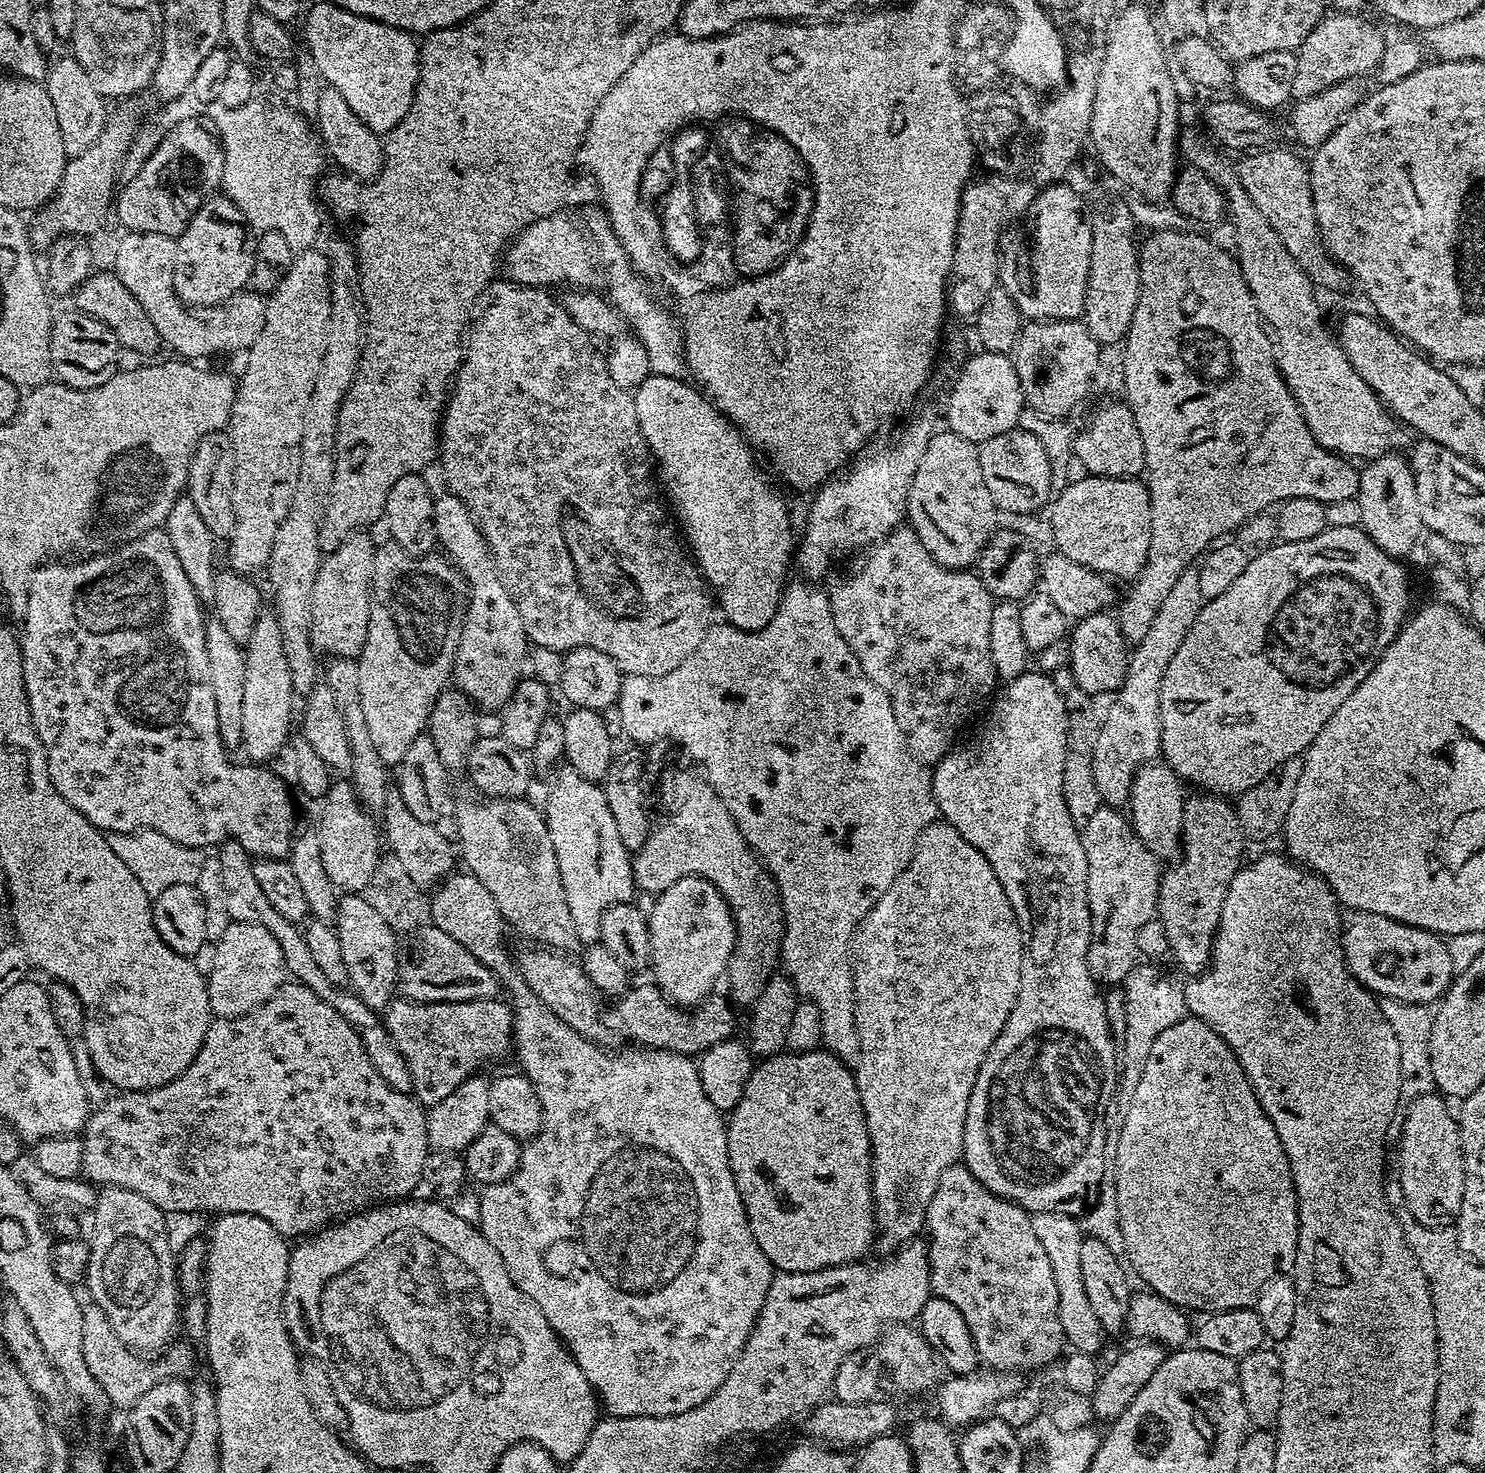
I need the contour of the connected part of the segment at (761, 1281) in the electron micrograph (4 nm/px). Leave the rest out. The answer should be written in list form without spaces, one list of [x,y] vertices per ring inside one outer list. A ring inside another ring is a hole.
[[[463,875],[453,877],[450,890],[445,893],[445,890],[433,893],[434,898],[431,904],[428,904],[428,912],[430,910],[432,914],[431,923],[446,934],[450,934],[454,942],[462,942],[462,946],[466,946],[466,950],[470,950],[470,954],[474,954],[474,958],[478,958],[482,966],[488,967],[496,979],[502,982],[503,987],[505,989],[508,987],[509,994],[516,999],[516,1020],[511,1021],[514,1052],[516,1048],[516,1056],[520,1059],[519,1071],[531,1080],[544,1111],[544,1125],[540,1128],[540,1133],[523,1145],[517,1171],[508,1180],[500,1184],[487,1185],[479,1193],[480,1232],[486,1238],[486,1242],[490,1242],[490,1246],[498,1250],[514,1286],[522,1290],[527,1300],[534,1302],[534,1306],[560,1337],[560,1343],[578,1362],[582,1374],[586,1374],[593,1389],[603,1399],[605,1396],[606,1399],[612,1400],[624,1392],[625,1402],[632,1404],[636,1400],[637,1392],[648,1400],[656,1394],[664,1400],[687,1399],[687,1403],[690,1404],[702,1401],[711,1392],[718,1390],[718,1386],[726,1382],[730,1370],[734,1370],[734,1362],[738,1362],[748,1341],[748,1335],[760,1317],[760,1307],[764,1304],[774,1275],[773,1268],[764,1268],[764,1272],[760,1272],[756,1280],[743,1280],[742,1274],[738,1274],[738,1270],[733,1266],[738,1257],[761,1256],[763,1250],[758,1246],[752,1232],[736,1236],[740,1228],[748,1225],[748,1215],[728,1161],[728,1129],[725,1117],[712,1105],[710,1098],[706,1098],[700,1085],[700,1069],[695,1059],[674,1052],[651,1050],[637,1050],[638,1052],[620,1050],[616,1052],[617,1056],[611,1056],[614,1055],[611,1051],[592,1044],[582,1034],[572,1030],[562,1018],[552,1013],[531,992],[530,986],[517,967],[513,953],[508,953],[508,948],[504,945],[506,924],[488,888],[475,877]],[[692,1148],[712,1148],[712,1156],[704,1152],[704,1160],[700,1160],[700,1156],[692,1156]],[[740,1244],[744,1244],[748,1252],[740,1252]]]

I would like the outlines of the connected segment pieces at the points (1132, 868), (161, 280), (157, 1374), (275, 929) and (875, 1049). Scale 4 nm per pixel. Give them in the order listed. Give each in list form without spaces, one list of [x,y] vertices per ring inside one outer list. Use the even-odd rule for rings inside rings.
[[[1099,806],[1088,816],[1088,821],[1082,824],[1082,839],[1086,852],[1086,861],[1089,862],[1089,881],[1093,889],[1104,888],[1109,884],[1112,888],[1124,888],[1121,892],[1112,892],[1103,900],[1102,897],[1093,895],[1093,917],[1109,916],[1108,924],[1104,928],[1104,934],[1109,945],[1110,956],[1106,960],[1106,966],[1102,974],[1095,975],[1095,983],[1103,986],[1116,986],[1128,977],[1133,969],[1130,962],[1129,950],[1136,946],[1136,934],[1143,920],[1153,919],[1154,900],[1144,888],[1155,889],[1158,884],[1157,877],[1148,876],[1152,872],[1154,857],[1148,851],[1146,845],[1139,840],[1133,831],[1127,815],[1122,815],[1117,807]],[[1096,887],[1096,888],[1095,888]]]
[[[129,231],[120,240],[116,248],[116,277],[138,298],[138,302],[148,312],[148,317],[154,322],[161,341],[173,348],[175,355],[187,358],[192,362],[200,362],[203,356],[212,356],[215,352],[228,352],[236,348],[244,340],[248,331],[251,333],[264,322],[266,307],[263,299],[256,296],[244,296],[231,301],[229,312],[220,310],[213,320],[203,320],[203,315],[189,309],[176,297],[176,287],[172,281],[172,270],[176,266],[178,244],[173,237],[163,236],[157,232]]]
[[[91,1302],[83,1305],[82,1322],[78,1329],[79,1340],[80,1356],[84,1359],[81,1360],[83,1367],[88,1368],[90,1374],[94,1374],[98,1386],[102,1386],[113,1409],[130,1410],[136,1405],[138,1398],[149,1392],[155,1384],[170,1379],[187,1381],[196,1368],[195,1350],[188,1344],[176,1344],[177,1342],[169,1343],[168,1347],[153,1359],[157,1359],[153,1364],[147,1364],[144,1361],[147,1359],[141,1358],[122,1343],[118,1334],[114,1334],[114,1326],[110,1326],[106,1314],[102,1314],[98,1305]]]
[[[216,862],[216,874],[218,877],[218,888],[222,891],[222,906],[228,916],[228,920],[233,923],[248,922],[250,924],[262,924],[270,930],[279,942],[283,952],[284,967],[287,975],[295,982],[306,986],[317,994],[318,998],[326,1002],[327,1005],[333,1006],[338,1014],[342,1014],[353,1028],[361,1030],[366,1027],[374,1027],[378,1024],[377,1013],[370,1007],[366,1006],[362,999],[349,989],[341,989],[333,985],[326,979],[327,970],[319,969],[309,947],[303,931],[297,926],[278,914],[276,910],[272,912],[256,912],[260,906],[266,906],[264,899],[266,896],[261,889],[261,884],[254,876],[253,865],[248,867],[248,880],[240,882],[228,882],[228,870],[224,870],[224,862]]]
[[[929,827],[925,831],[907,868],[901,872],[896,883],[890,886],[888,893],[872,907],[869,915],[863,920],[858,929],[858,947],[854,952],[856,1022],[860,1043],[860,1054],[854,1075],[860,1105],[864,1111],[864,1125],[872,1147],[874,1224],[877,1229],[884,1229],[885,1238],[893,1240],[896,1246],[907,1244],[906,1236],[916,1238],[921,1235],[928,1203],[936,1193],[941,1166],[947,1165],[953,1159],[952,1151],[955,1148],[957,1151],[964,1147],[964,1119],[968,1113],[968,1099],[976,1081],[976,1072],[980,1069],[988,1048],[995,1042],[1000,1029],[1008,1020],[1008,1015],[1012,1013],[1012,1007],[1016,1005],[1023,964],[1024,940],[1019,923],[1016,921],[1015,910],[1010,906],[1002,890],[1002,882],[998,882],[990,862],[977,848],[970,846],[970,842],[966,842],[951,828],[936,827]]]

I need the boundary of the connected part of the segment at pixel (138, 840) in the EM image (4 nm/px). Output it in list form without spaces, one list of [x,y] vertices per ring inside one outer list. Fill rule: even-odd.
[[[153,828],[111,833],[108,845],[110,850],[114,850],[114,854],[118,854],[118,858],[122,858],[122,862],[126,862],[130,874],[138,878],[142,890],[146,890],[149,898],[158,897],[163,891],[179,884],[195,885],[204,868],[205,853],[201,849],[183,848],[181,844],[166,838],[166,834]]]

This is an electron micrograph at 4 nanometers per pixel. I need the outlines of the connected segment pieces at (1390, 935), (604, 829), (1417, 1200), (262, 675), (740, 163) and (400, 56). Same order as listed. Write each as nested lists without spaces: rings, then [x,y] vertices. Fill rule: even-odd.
[[[1360,912],[1352,921],[1347,921],[1342,932],[1344,946],[1344,967],[1361,986],[1380,998],[1401,1000],[1407,1004],[1429,1004],[1443,997],[1448,991],[1453,979],[1452,952],[1443,939],[1423,928],[1412,928],[1409,924],[1399,924],[1396,920],[1386,918],[1382,914]]]
[[[564,766],[556,776],[556,785],[548,796],[548,805],[543,805],[542,815],[556,851],[577,937],[585,942],[599,941],[604,912],[619,904],[632,904],[632,895],[638,892],[636,877],[632,875],[633,857],[622,846],[622,838],[618,838],[614,814],[608,809],[608,793],[597,783],[582,778],[575,768]]]
[[[1440,1094],[1420,1096],[1407,1105],[1404,1125],[1400,1128],[1400,1173],[1398,1179],[1404,1191],[1406,1211],[1425,1228],[1451,1229],[1460,1215],[1460,1203],[1464,1197],[1464,1155],[1460,1141],[1457,1117],[1447,1108],[1445,1097]]]
[[[261,615],[256,621],[253,633],[244,648],[244,665],[246,666],[246,682],[242,686],[242,738],[243,751],[248,751],[252,760],[268,760],[280,752],[284,743],[287,745],[288,727],[292,724],[292,700],[294,693],[290,682],[290,666],[286,666],[286,654],[282,654],[282,634],[280,624],[275,615]]]
[[[728,118],[721,124],[724,125],[717,130],[716,140],[714,136],[714,148],[716,144],[716,152],[720,155],[720,172],[724,175],[724,182],[722,180],[722,184],[726,189],[727,199],[730,201],[730,228],[731,230],[733,228],[732,238],[730,237],[732,262],[735,271],[741,277],[755,278],[757,276],[767,276],[769,272],[775,272],[783,264],[786,257],[792,252],[792,249],[804,238],[804,230],[808,227],[808,218],[812,215],[812,198],[814,195],[812,181],[808,175],[808,167],[804,165],[804,159],[798,154],[798,150],[794,150],[794,146],[790,146],[790,142],[786,142],[786,138],[782,138],[777,132],[772,132],[768,128],[762,128],[747,118]]]
[[[334,2],[316,4],[306,16],[307,12],[303,17],[304,44],[321,71],[323,83],[338,90],[372,132],[391,132],[408,112],[416,92],[420,53],[417,41],[412,41],[413,33],[347,12]]]

